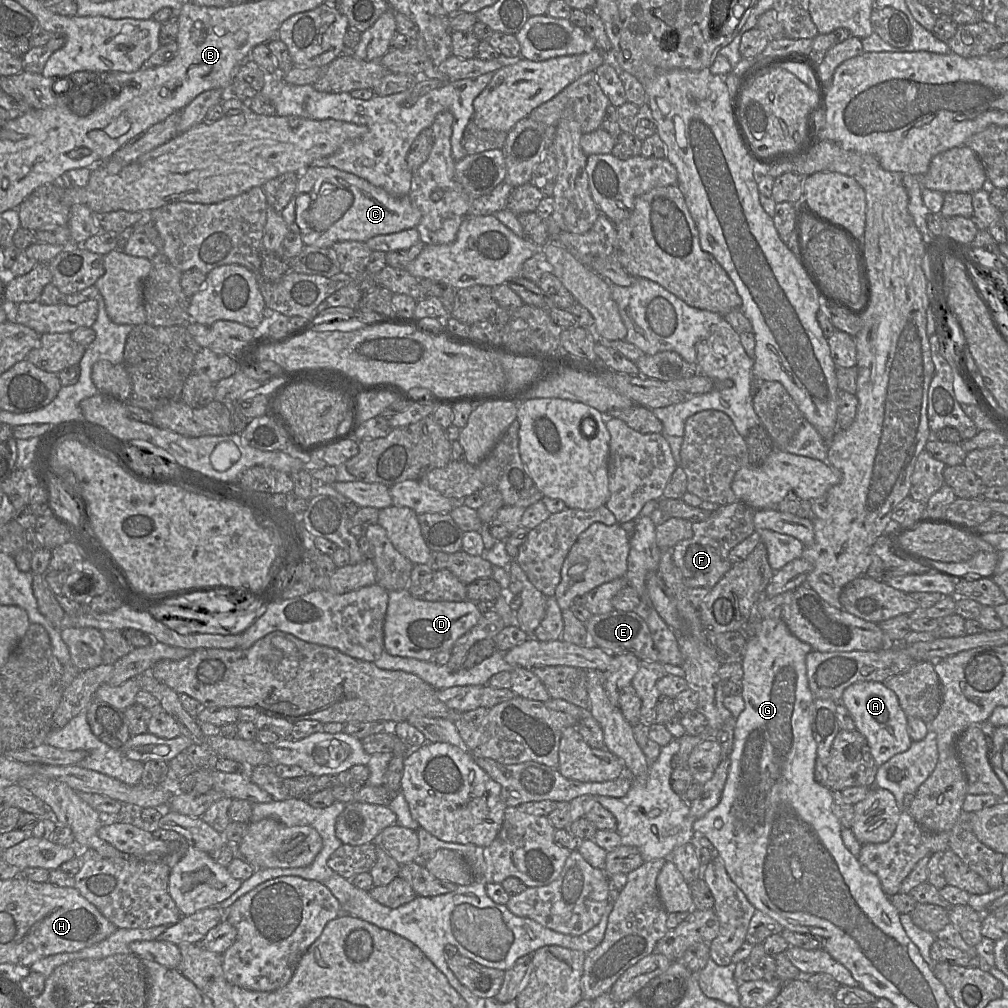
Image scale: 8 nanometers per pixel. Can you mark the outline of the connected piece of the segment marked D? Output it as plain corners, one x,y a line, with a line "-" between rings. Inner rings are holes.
408,589
390,591
384,621
384,649
392,656
423,661
441,651
451,650
456,640
477,624
482,613
475,602
427,601
413,597

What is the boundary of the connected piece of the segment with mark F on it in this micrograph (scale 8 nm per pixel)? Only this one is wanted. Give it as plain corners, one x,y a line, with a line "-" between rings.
743,502
720,506
712,515
692,524
693,536
678,542
672,550
672,560
682,575
684,585
691,589
711,589
729,571
732,563
729,552
756,531
753,523
755,510

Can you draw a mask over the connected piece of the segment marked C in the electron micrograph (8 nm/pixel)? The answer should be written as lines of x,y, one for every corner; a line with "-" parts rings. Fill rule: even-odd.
311,165
300,173
296,190
287,204
281,211
289,231
297,233
305,246
315,246
319,248
330,248
336,242
359,241
365,242
377,235
386,235
402,230
416,228
421,220
421,212
412,204
409,196
395,197
387,193
384,189
374,186
367,180
354,174
339,170
332,166
-
324,183
330,183
339,189
346,189
353,194
353,203
344,215
324,232
303,232
296,222
297,198
301,194
309,194
313,202
318,197
320,187

